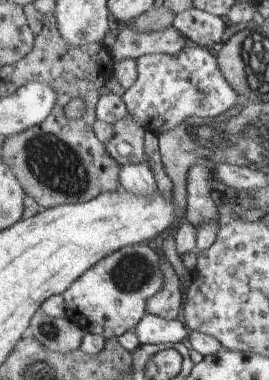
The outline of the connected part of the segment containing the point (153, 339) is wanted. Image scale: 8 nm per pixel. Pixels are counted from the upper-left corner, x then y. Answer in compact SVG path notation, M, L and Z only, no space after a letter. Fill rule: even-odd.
M147 313L137 325L137 334L142 344L170 346L184 341L192 330L181 318L169 320Z

